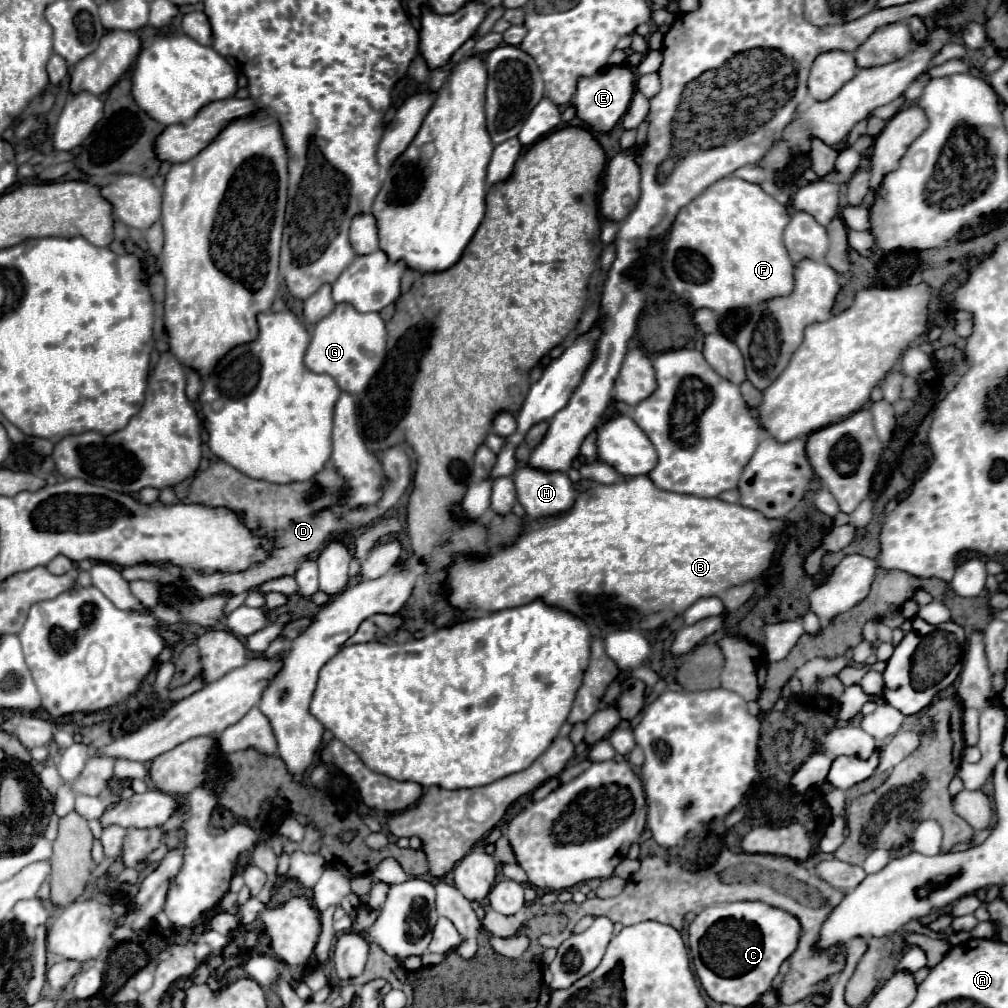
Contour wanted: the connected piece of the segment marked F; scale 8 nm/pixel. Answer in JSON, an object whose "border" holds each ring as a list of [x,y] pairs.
{"border":[[[727,176],[711,184],[699,198],[691,200],[675,218],[665,256],[661,262],[663,274],[669,278],[673,292],[691,308],[709,308],[725,314],[735,308],[755,306],[767,302],[767,298],[779,298],[793,290],[793,268],[787,248],[783,246],[783,230],[789,222],[789,210],[773,196],[765,194],[761,186],[745,182],[735,176]]]}

